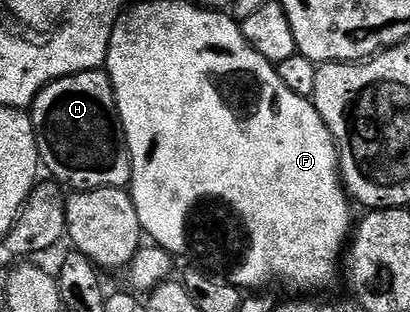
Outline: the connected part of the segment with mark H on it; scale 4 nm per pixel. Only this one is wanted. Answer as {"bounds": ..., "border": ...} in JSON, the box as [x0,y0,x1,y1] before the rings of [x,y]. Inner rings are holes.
{"bounds":[29,69,131,192],"border":[[[106,69],[77,72],[49,83],[31,101],[29,113],[35,129],[35,139],[37,140],[42,169],[46,173],[48,170],[52,174],[48,175],[60,187],[71,192],[130,187],[131,153],[127,147],[127,139],[123,136],[123,126],[119,122],[115,90],[111,86],[111,78],[107,75]]]}

